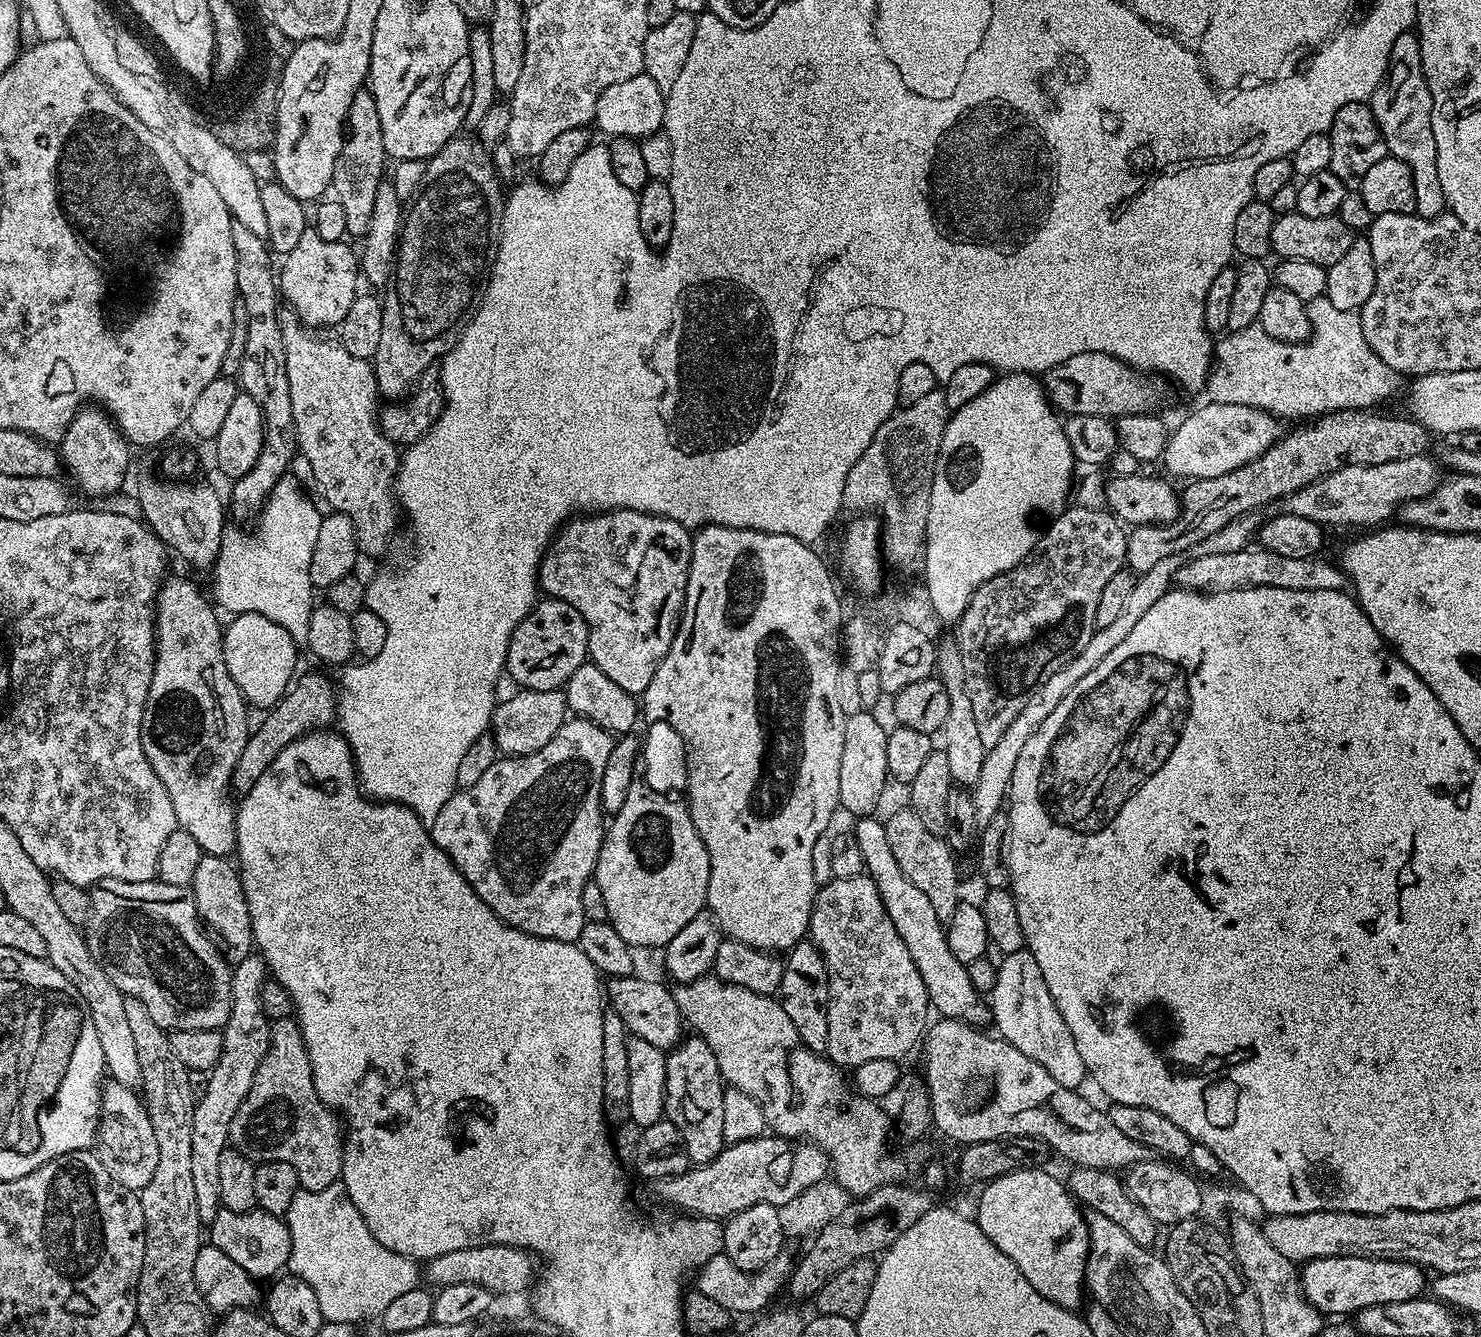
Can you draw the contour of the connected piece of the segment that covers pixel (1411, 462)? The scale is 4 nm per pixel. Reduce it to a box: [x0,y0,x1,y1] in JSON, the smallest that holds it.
[1282,454,1442,530]

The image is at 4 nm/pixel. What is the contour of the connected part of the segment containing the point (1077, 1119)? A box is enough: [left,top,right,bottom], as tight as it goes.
[922,1018,1153,1173]

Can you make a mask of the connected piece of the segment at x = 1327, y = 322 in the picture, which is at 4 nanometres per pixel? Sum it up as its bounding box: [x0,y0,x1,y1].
[1206,295,1402,418]

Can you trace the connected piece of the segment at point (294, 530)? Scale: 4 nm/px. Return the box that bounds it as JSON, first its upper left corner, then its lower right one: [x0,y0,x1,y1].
[213,474,323,648]

